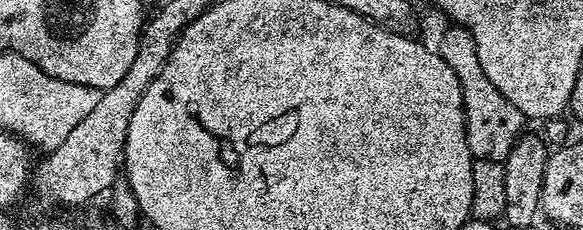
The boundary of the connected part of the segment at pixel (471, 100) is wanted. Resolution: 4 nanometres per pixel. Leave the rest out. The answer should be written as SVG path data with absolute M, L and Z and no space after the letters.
M448 25L441 33L440 40L434 43L434 50L446 65L450 65L450 69L454 69L454 77L458 77L460 82L464 98L466 141L473 160L503 163L525 130L524 115L518 109L514 109L514 105L510 105L510 101L506 101L506 97L502 97L502 93L498 93L494 85L490 85L490 77L482 73L482 65L478 65L476 46L465 27Z

